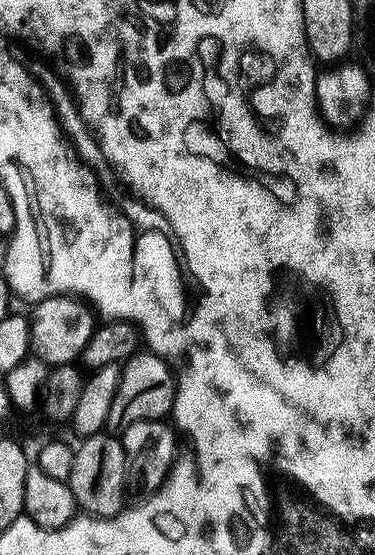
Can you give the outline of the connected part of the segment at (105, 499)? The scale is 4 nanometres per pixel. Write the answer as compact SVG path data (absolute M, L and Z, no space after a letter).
M103 432L81 439L74 452L69 483L72 496L83 515L91 518L115 518L121 514L127 505L126 498L128 499L126 453L122 447L121 437Z

